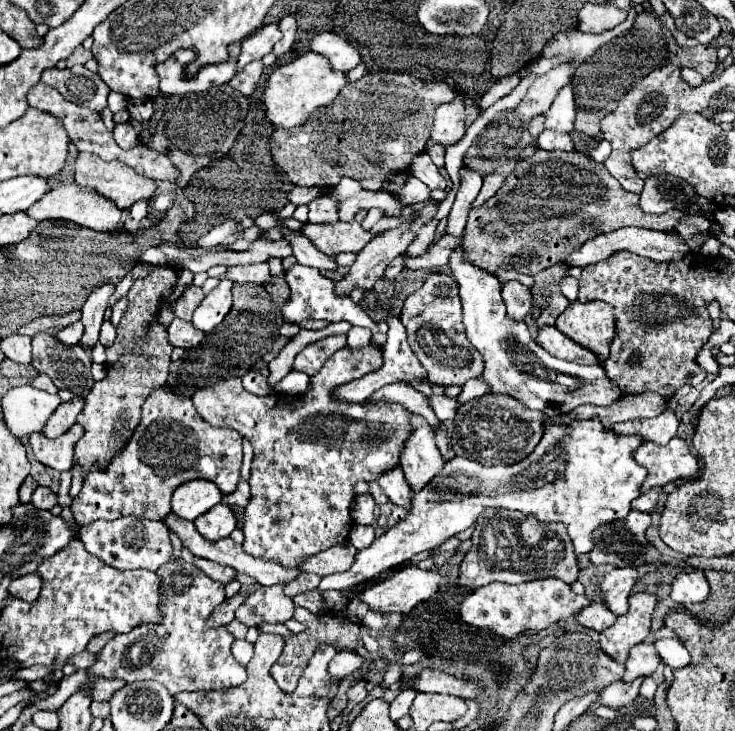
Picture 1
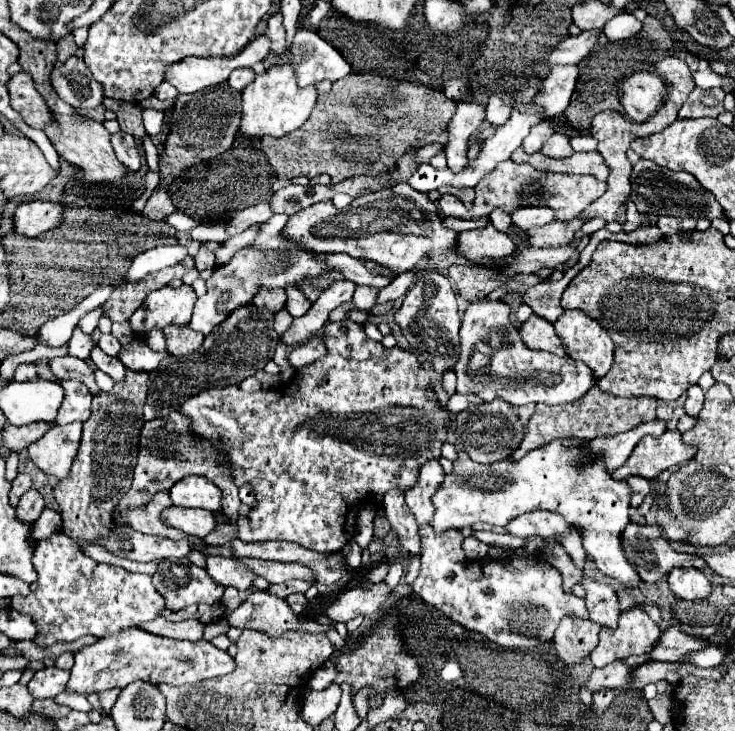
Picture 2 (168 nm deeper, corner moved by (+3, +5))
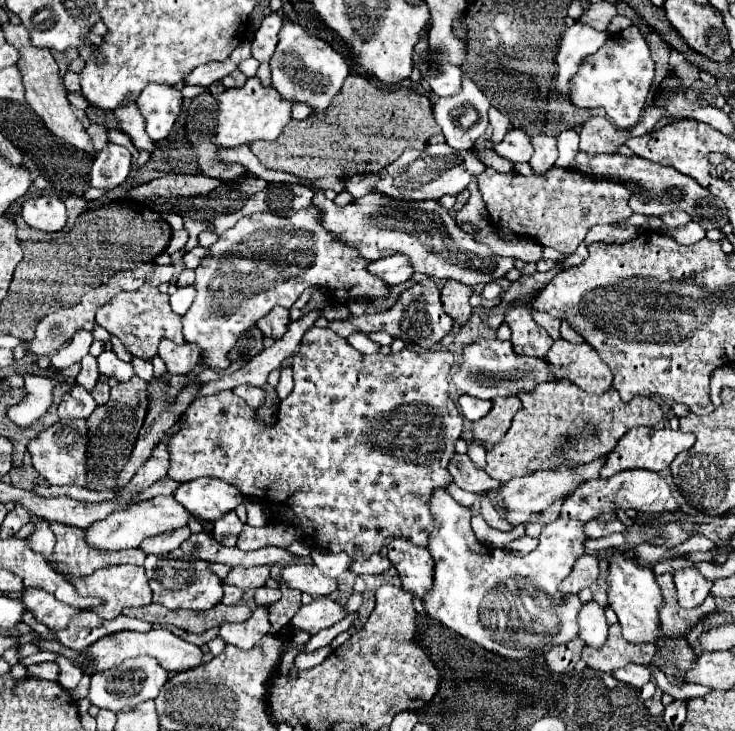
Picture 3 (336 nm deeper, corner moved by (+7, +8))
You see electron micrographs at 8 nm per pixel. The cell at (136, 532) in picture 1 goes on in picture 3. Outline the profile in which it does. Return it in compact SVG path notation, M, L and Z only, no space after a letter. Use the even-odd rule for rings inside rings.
M179 527L175 531L165 531L157 537L149 537L141 543L141 549L145 553L157 553L157 555L167 555L169 551L173 551L175 547L179 547L185 539L189 539L191 531L189 527Z

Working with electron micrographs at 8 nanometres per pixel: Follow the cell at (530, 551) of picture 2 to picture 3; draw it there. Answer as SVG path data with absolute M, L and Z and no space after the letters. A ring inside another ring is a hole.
M581 555L575 563L575 571L559 585L561 593L573 593L577 595L581 589L591 587L599 579L599 561L595 555Z

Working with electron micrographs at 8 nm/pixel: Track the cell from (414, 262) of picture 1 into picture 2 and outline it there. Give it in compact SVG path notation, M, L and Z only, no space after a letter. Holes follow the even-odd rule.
M487 224L485 228L475 228L475 230L465 230L457 236L455 250L465 256L467 260L481 262L483 258L487 260L499 260L509 254L513 254L515 244L513 240L495 230L493 224Z

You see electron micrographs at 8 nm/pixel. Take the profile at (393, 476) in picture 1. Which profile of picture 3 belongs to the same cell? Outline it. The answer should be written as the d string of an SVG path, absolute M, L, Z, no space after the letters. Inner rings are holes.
M391 539L387 549L387 557L401 577L401 587L419 599L425 599L433 587L433 559L429 551L413 547L407 539Z

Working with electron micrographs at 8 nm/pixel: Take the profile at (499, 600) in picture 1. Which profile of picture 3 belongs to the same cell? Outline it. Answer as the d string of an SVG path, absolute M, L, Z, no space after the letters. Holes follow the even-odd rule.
M445 489L433 493L431 503L433 517L439 521L439 529L429 539L429 553L435 561L435 581L431 593L423 605L431 619L449 627L457 635L477 643L479 647L537 647L535 651L545 653L553 645L563 645L577 637L577 615L581 601L577 595L559 593L557 585L571 573L579 555L585 553L583 523L575 519L557 519L553 523L565 523L565 533L559 525L547 525L541 533L539 547L523 557L513 557L503 549L491 548L479 543L471 531L471 509L459 505Z

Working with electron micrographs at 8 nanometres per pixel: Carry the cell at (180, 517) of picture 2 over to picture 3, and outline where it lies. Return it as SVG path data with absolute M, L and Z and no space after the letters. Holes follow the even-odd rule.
M159 495L155 499L135 503L131 507L121 507L121 509L113 511L109 517L95 521L93 525L89 525L85 529L85 541L89 547L93 547L97 551L135 549L147 537L153 537L153 535L159 535L163 531L171 531L171 529L187 525L187 519L189 519L189 511L185 511L185 507L181 507L173 497Z

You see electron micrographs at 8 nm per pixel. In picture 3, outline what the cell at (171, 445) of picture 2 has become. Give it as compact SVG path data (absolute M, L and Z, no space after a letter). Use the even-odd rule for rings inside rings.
M233 513L233 515L229 515L229 517L225 515L225 519L219 519L219 521L215 523L215 527L213 527L213 537L215 537L221 545L225 545L225 547L235 547L241 531L243 531L243 523L241 523L241 519Z

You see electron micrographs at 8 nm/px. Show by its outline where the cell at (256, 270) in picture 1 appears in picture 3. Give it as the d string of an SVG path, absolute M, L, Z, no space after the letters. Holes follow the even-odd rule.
M275 307L269 315L265 315L257 327L261 329L263 337L269 337L269 339L281 339L281 335L287 333L287 325L289 325L289 309L283 309L283 307Z

